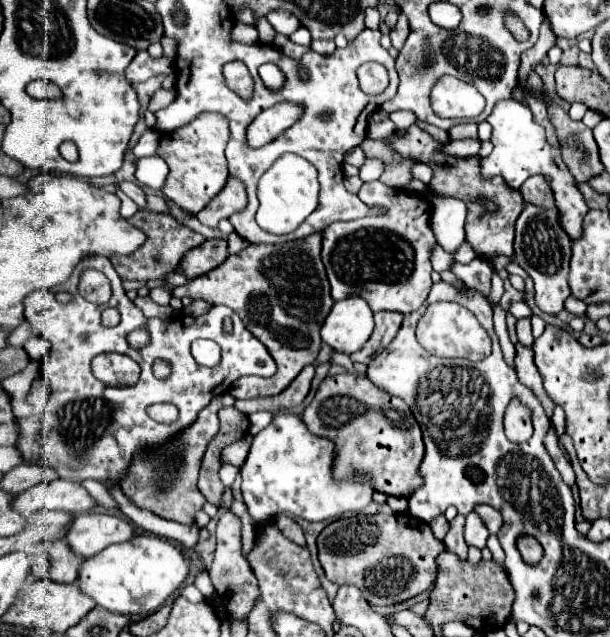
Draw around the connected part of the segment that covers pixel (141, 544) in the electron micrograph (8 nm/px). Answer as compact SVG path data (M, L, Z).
M136 535L132 541L110 545L96 557L84 561L78 585L100 607L124 615L148 615L166 603L186 581L190 573L190 557L158 535Z

